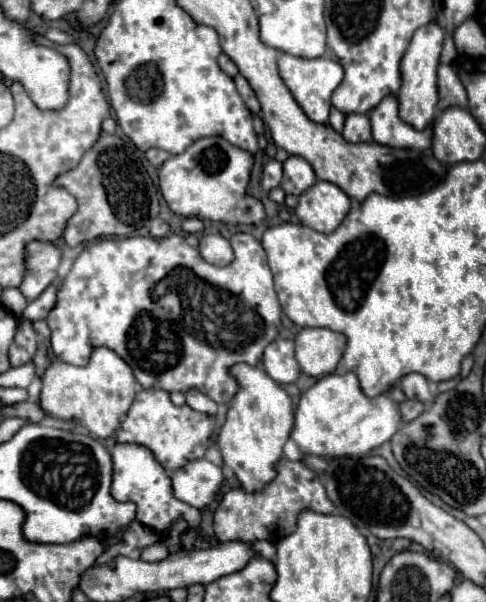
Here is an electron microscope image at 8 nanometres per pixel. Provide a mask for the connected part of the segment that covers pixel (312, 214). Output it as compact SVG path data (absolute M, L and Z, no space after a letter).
M316 181L298 197L294 211L302 225L320 233L330 233L350 211L350 199L338 185L330 181Z

